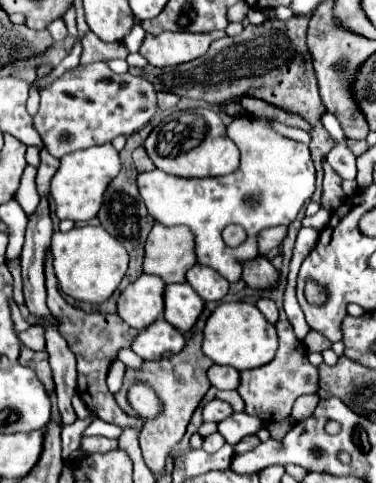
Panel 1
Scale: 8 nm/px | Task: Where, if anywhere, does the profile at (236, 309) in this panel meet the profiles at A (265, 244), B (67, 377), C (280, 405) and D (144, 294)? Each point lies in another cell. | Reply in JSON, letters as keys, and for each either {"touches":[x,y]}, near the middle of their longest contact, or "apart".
{"A":"apart","B":"apart","C":{"touches":[275,350]},"D":"apart"}

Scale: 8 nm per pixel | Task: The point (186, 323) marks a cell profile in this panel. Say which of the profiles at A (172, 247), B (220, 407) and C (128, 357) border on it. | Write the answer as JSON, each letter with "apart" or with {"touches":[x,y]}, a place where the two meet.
{"A":{"touches":[176,282]},"B":"apart","C":"apart"}

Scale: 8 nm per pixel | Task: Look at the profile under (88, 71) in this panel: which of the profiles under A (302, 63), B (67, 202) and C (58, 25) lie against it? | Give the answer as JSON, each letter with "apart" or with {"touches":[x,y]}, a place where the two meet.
{"A":{"touches":[145,79]},"B":{"touches":[85,148]},"C":"apart"}

